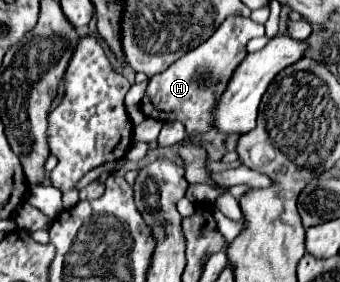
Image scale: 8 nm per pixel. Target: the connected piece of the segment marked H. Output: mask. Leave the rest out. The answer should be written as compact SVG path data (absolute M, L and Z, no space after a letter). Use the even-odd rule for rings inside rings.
M230 16L222 26L198 48L190 54L184 54L178 62L174 62L168 70L156 74L148 82L146 96L140 102L140 108L146 118L154 118L160 122L180 120L186 126L186 134L204 134L212 126L212 106L218 100L218 94L226 88L234 68L246 56L246 42L250 38L264 36L264 26L254 22L252 18Z

